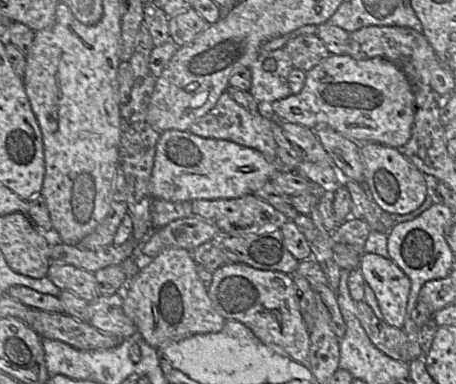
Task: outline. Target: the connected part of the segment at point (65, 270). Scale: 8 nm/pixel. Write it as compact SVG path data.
M50 264L47 277L61 290L69 290L91 302L99 296L94 273L68 264Z

